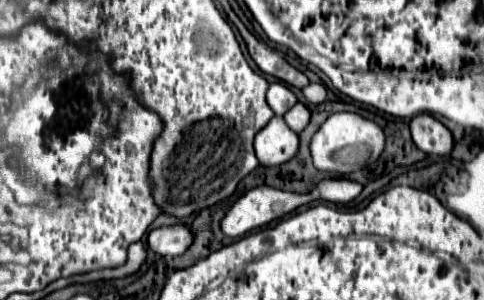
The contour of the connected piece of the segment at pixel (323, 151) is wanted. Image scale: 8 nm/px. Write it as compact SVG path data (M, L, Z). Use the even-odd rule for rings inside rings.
M356 113L330 115L310 143L310 151L312 151L316 169L328 171L328 173L340 173L340 175L358 171L358 169L366 167L368 163L378 161L384 147L386 147L386 135L384 135L382 127Z

